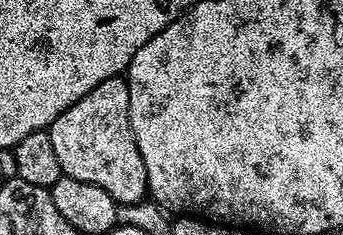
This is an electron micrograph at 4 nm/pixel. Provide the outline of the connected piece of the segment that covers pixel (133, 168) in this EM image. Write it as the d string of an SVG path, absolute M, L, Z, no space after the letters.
M114 76L101 86L93 86L81 102L69 106L56 118L49 129L53 151L57 154L57 162L61 162L61 170L64 176L77 178L77 182L93 182L93 186L101 186L112 196L116 204L136 204L148 199L147 175L145 174L145 162L141 158L141 150L137 150L135 135L131 129L129 118L129 86L123 76Z

